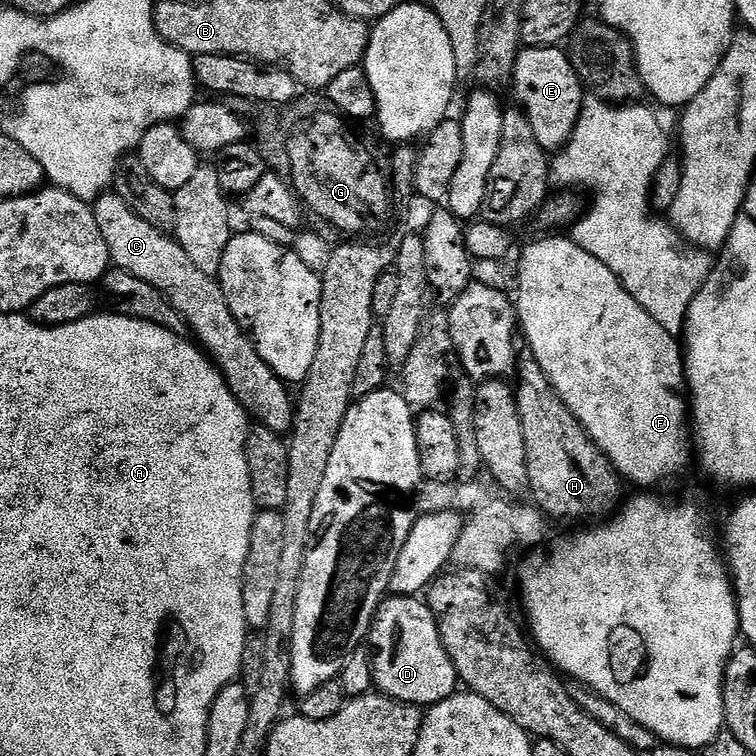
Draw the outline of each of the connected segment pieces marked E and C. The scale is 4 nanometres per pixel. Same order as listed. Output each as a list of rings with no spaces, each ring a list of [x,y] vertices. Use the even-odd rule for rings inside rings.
[[[560,46],[525,47],[516,59],[510,88],[516,91],[515,103],[534,126],[534,138],[538,138],[538,146],[542,146],[549,154],[559,152],[568,143],[580,117],[580,107],[586,99],[586,89],[568,60],[567,51]]]
[[[109,190],[99,196],[91,205],[94,218],[98,222],[98,230],[102,230],[102,238],[106,238],[106,246],[112,255],[112,264],[117,268],[126,270],[134,274],[134,278],[142,278],[142,282],[150,282],[154,290],[162,290],[166,298],[182,314],[182,318],[187,322],[191,335],[198,341],[199,347],[210,357],[213,364],[220,369],[220,375],[228,383],[228,389],[236,395],[236,400],[248,413],[253,421],[265,424],[270,430],[281,434],[287,433],[292,426],[294,415],[293,401],[288,401],[289,385],[280,377],[274,374],[274,370],[260,357],[258,350],[248,339],[243,328],[237,324],[234,314],[228,305],[228,299],[219,283],[213,277],[202,274],[194,262],[190,262],[190,257],[186,255],[186,250],[169,233],[160,232],[150,222],[138,218],[130,206],[114,190]]]

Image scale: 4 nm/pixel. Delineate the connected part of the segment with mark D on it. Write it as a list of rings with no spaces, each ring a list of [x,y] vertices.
[[[389,595],[381,600],[366,637],[372,658],[374,688],[399,704],[431,706],[450,698],[458,690],[458,677],[446,646],[438,634],[434,614],[423,599]]]

